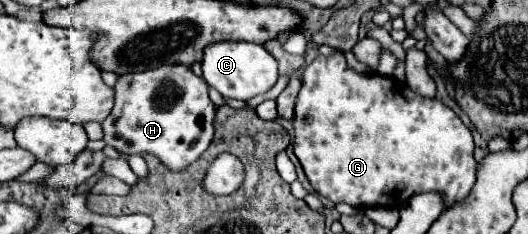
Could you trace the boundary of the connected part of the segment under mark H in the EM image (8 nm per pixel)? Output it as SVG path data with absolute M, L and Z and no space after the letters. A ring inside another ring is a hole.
M161 65L117 79L115 107L103 121L103 139L119 153L153 153L169 169L181 171L209 147L213 119L215 105L207 95L207 83L185 65Z

